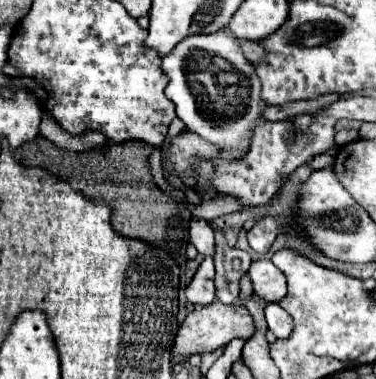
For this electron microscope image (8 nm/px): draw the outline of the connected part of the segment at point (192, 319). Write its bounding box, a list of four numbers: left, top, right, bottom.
[173,301,255,363]

